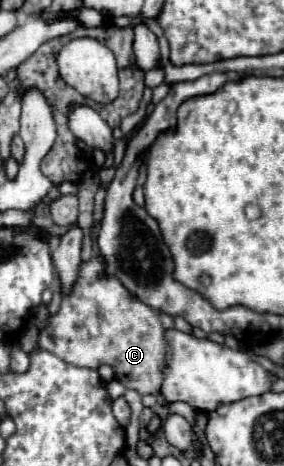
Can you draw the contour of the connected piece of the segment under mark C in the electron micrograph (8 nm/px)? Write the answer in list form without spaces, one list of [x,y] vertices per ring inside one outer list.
[[[99,253],[89,261],[81,261],[73,295],[63,295],[59,311],[39,331],[39,347],[75,367],[99,367],[107,363],[115,369],[117,381],[127,389],[135,389],[141,395],[159,393],[167,347],[159,313],[135,295],[129,295],[115,275],[105,275],[105,259]]]

